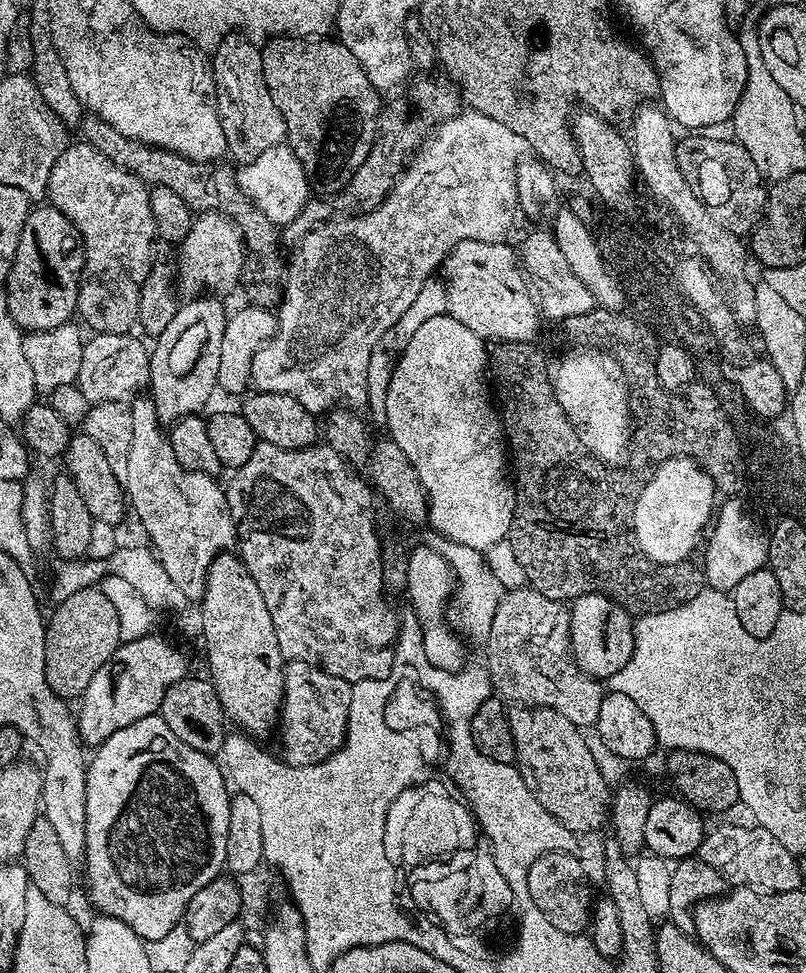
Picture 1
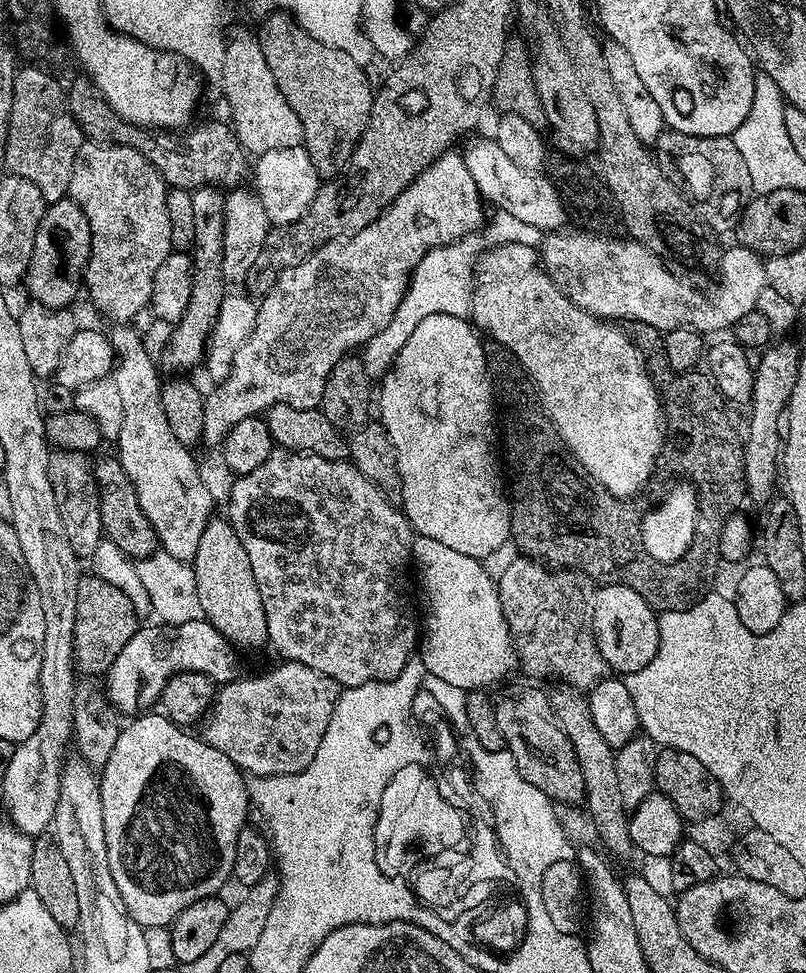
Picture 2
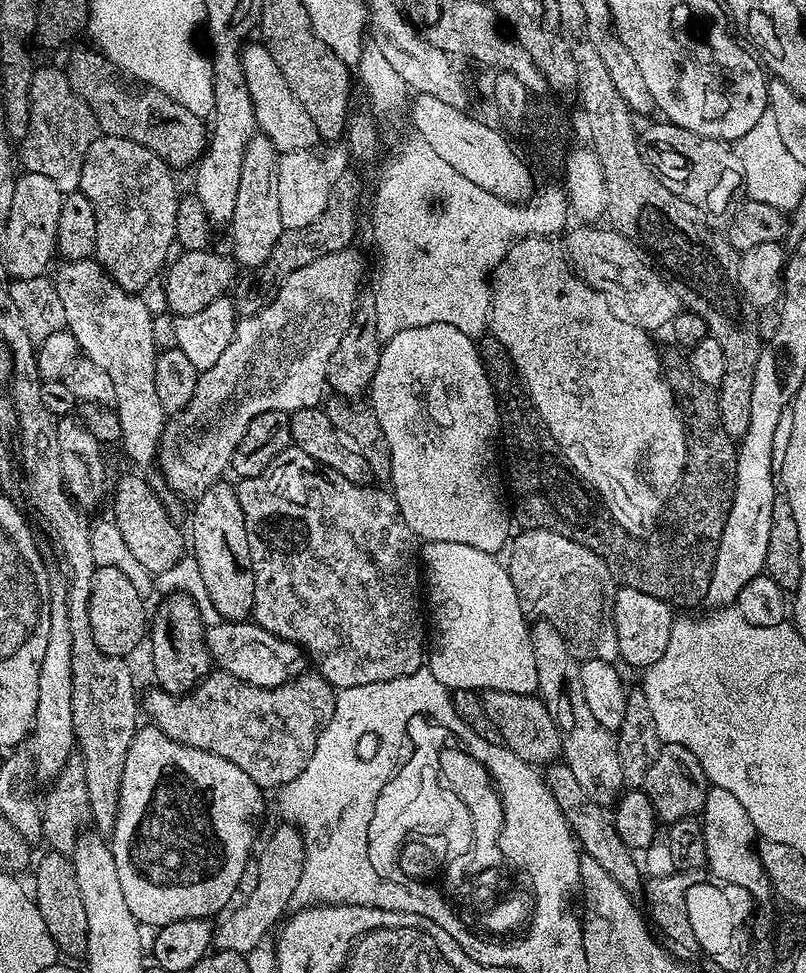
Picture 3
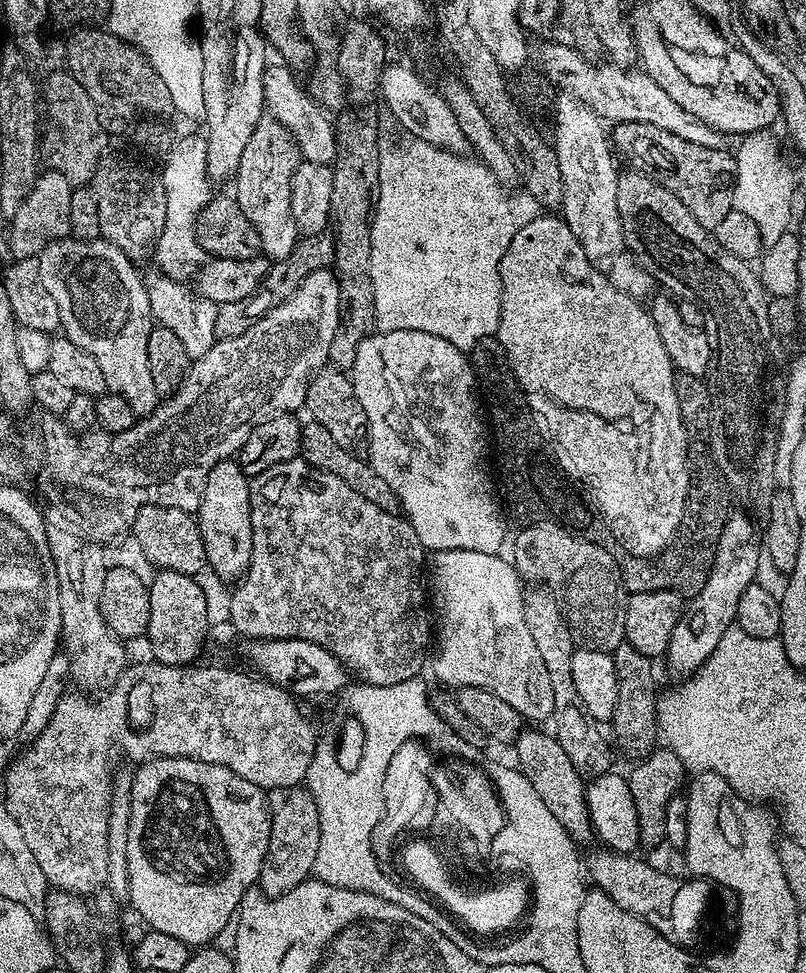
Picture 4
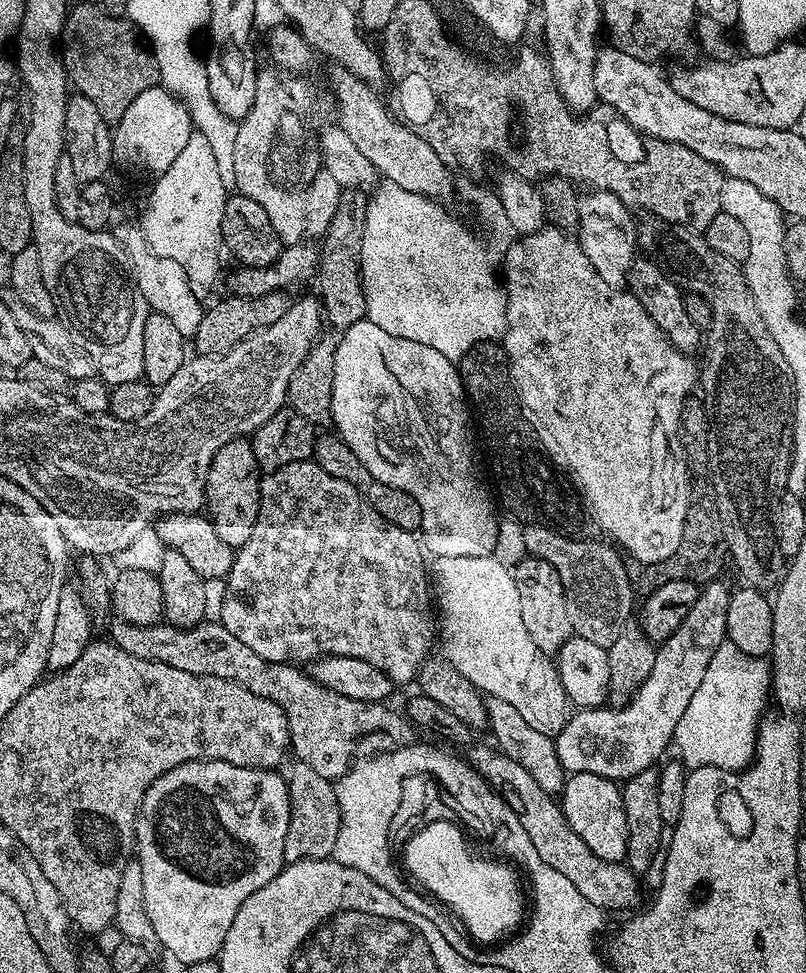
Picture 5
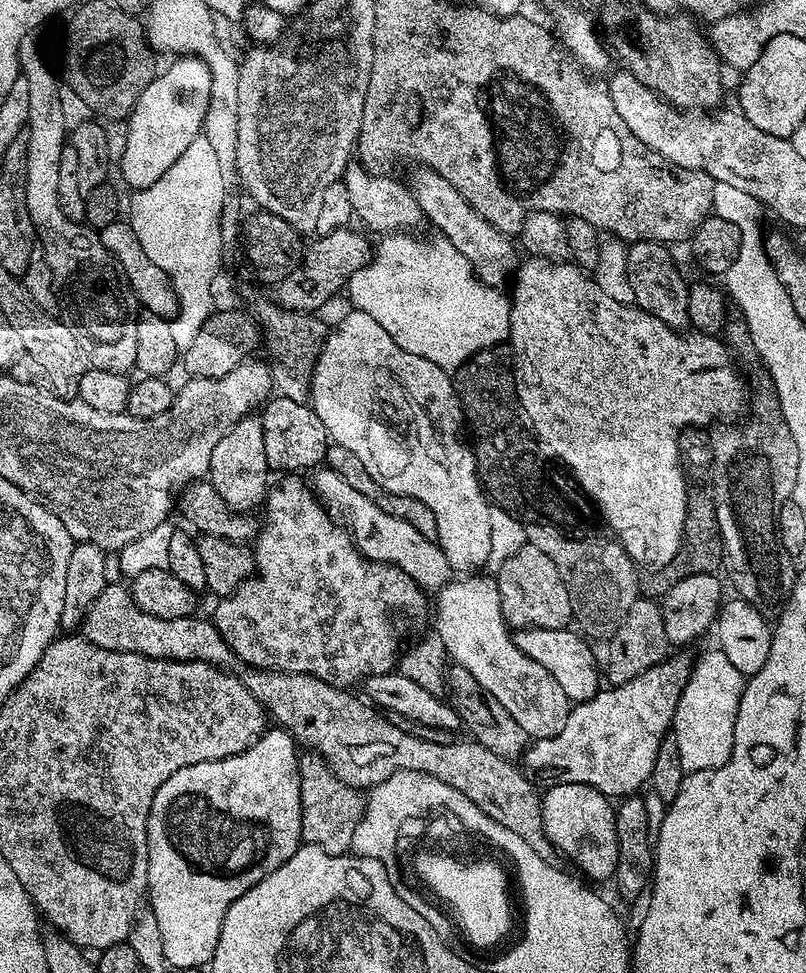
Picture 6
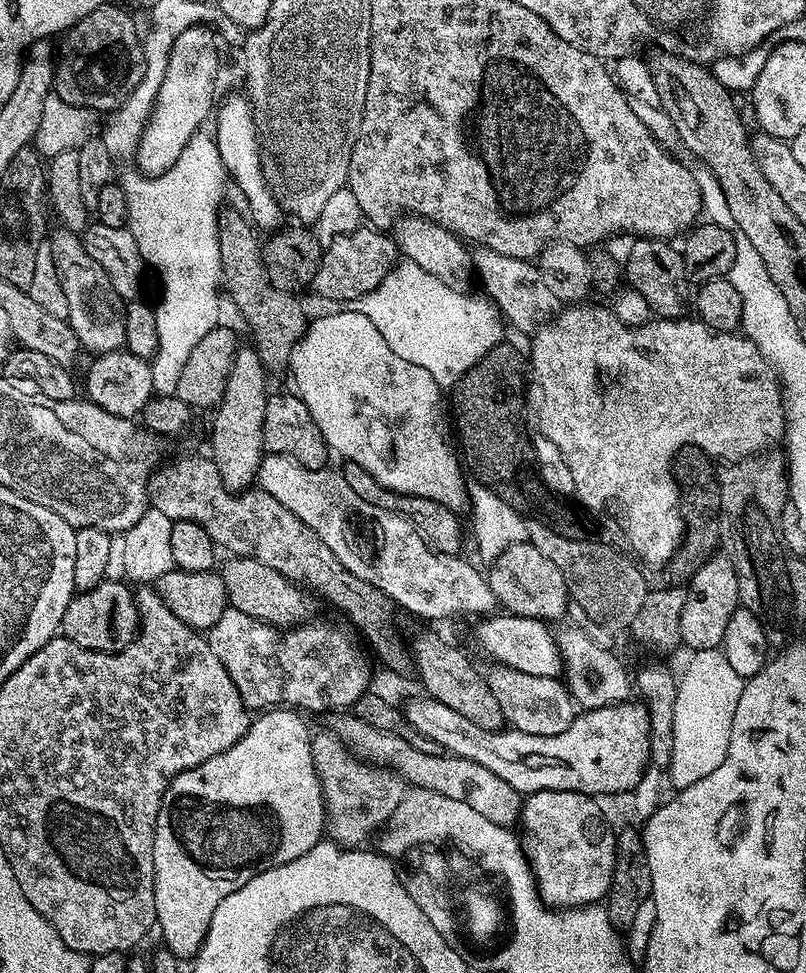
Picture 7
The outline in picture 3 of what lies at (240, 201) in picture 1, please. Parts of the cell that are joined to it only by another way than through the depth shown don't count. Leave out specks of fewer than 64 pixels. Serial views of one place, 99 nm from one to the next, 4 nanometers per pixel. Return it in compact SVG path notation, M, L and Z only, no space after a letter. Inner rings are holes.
M87 47L71 49L73 52L68 56L66 71L74 94L78 94L78 98L82 98L90 106L97 129L105 136L130 138L154 150L154 154L158 154L176 170L183 164L191 165L199 161L208 147L210 135L205 121L190 114L186 106L174 102L172 96L162 94L156 88L127 88L126 85L112 80L113 65L109 64L95 47Z

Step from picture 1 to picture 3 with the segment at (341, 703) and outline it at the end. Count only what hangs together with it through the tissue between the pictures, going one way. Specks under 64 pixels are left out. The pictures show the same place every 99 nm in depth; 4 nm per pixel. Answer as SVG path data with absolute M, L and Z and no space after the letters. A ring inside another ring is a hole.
M216 670L183 696L153 690L145 700L143 697L142 708L152 715L151 723L174 742L218 754L250 774L260 789L278 790L306 770L320 732L334 714L336 693L337 689L315 670L277 688L243 684L230 673Z

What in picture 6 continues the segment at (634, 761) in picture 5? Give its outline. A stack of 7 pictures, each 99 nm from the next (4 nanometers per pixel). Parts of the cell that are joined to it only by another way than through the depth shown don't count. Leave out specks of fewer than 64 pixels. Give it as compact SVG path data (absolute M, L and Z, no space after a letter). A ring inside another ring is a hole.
M691 655L674 656L666 658L658 666L650 666L646 674L630 678L630 682L609 687L609 692L601 690L592 700L579 701L569 711L566 726L562 726L558 734L529 743L522 757L523 767L529 773L537 772L538 775L545 776L548 782L594 786L594 790L609 798L623 798L639 793L639 788L643 784L645 787L652 779L658 746L662 746L665 736L669 735L673 727L680 695L692 673L694 660Z

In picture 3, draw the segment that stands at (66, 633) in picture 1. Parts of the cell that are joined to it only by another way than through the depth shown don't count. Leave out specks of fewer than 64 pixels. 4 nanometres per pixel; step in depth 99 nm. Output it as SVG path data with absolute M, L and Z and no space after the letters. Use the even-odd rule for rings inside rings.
M102 566L96 569L94 582L90 590L90 630L98 650L111 656L131 657L131 652L146 640L146 629L150 624L149 613L144 613L145 597L134 590L130 578L114 566Z

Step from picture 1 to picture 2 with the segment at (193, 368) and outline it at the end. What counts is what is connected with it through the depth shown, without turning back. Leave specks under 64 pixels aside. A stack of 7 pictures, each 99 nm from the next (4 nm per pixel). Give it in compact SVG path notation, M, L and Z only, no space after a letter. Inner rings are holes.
M216 186L191 189L194 202L194 242L190 249L192 258L192 289L185 313L171 329L172 337L164 348L164 364L169 373L184 374L187 368L205 359L209 336L218 318L219 307L226 295L226 281L222 270L222 238L224 237L225 193Z

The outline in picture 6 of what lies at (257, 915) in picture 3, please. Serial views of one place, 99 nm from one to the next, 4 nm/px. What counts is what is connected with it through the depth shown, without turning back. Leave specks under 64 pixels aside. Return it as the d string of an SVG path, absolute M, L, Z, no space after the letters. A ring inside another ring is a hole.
M311 750L305 751L300 756L300 793L302 794L302 834L301 841L305 844L317 844L324 848L326 854L331 856L343 856L351 849L354 830L358 826L360 817L364 814L365 797L361 789L352 788L346 782L342 782L330 770L323 756Z

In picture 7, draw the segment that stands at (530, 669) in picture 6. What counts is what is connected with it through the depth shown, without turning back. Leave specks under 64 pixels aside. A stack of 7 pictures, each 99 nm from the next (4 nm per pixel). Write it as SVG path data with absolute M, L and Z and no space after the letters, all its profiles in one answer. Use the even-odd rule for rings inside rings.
M503 666L495 667L494 670L488 676L491 693L494 694L494 698L498 698L498 706L505 721L515 731L539 736L562 734L562 730L566 730L577 716L572 695L561 679L553 676L526 675Z

